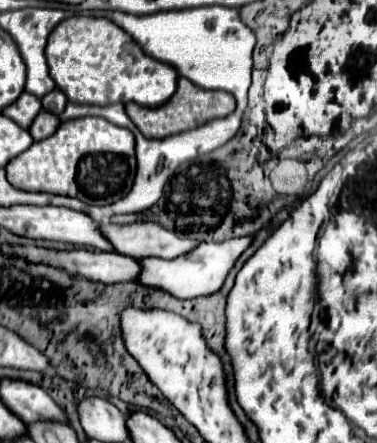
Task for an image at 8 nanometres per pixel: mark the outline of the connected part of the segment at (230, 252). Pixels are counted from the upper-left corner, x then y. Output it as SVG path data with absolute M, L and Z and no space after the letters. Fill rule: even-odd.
M235 237L235 239L223 241L223 243L201 243L195 249L191 249L191 251L187 251L175 259L145 257L139 261L141 271L139 271L139 277L135 281L145 285L145 287L163 289L163 291L167 291L179 299L195 299L201 295L211 295L223 285L225 275L231 271L237 257L249 245L251 245L251 237Z

